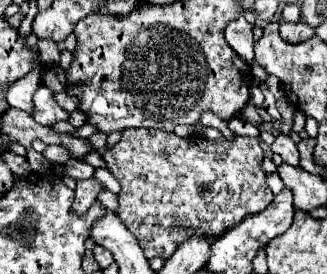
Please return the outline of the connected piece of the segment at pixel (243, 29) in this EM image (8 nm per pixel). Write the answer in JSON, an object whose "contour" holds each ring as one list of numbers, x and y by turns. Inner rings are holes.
{"contour":[[243,16,229,22,229,26,225,28,225,38,229,42,229,46,247,62,251,64,254,60,254,38,253,25,249,24]]}

